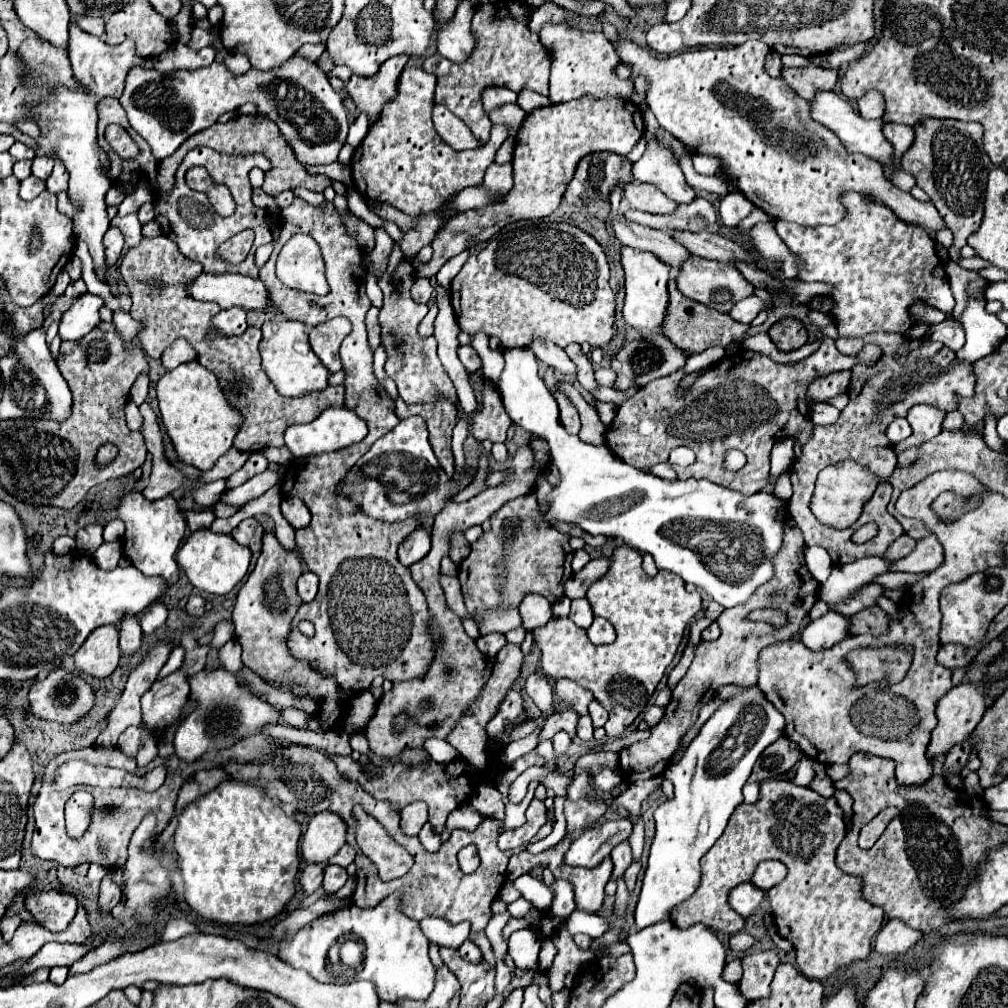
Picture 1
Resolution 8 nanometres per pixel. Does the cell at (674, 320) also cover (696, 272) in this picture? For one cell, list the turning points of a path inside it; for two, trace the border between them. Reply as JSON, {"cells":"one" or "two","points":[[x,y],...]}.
{"cells":"two","points":[[673,276],[678,292],[683,294],[683,297],[697,303],[702,303],[707,307],[711,307],[711,309],[716,309],[722,314],[729,314]]}

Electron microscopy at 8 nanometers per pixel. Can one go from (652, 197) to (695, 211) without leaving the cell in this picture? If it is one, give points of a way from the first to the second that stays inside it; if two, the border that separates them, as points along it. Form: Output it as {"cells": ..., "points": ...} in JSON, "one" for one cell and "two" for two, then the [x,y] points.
{"cells":"two","points":[[630,210],[637,210],[640,212],[652,214],[671,214],[673,213],[673,211],[675,211],[678,204]]}

